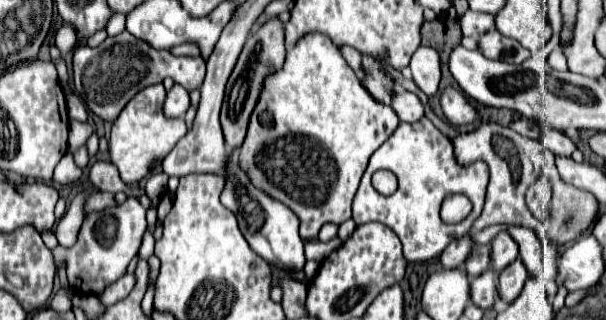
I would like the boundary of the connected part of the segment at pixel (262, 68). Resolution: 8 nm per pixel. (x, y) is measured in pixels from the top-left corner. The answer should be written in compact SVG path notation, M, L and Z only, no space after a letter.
M269 17L269 21L259 27L251 37L247 39L237 65L229 77L227 89L225 89L225 101L221 109L221 127L225 135L225 143L229 147L241 147L245 139L245 131L249 125L249 117L257 105L257 97L261 95L261 85L265 77L269 77L273 71L279 71L285 61L285 43L283 43L283 23L277 17Z

